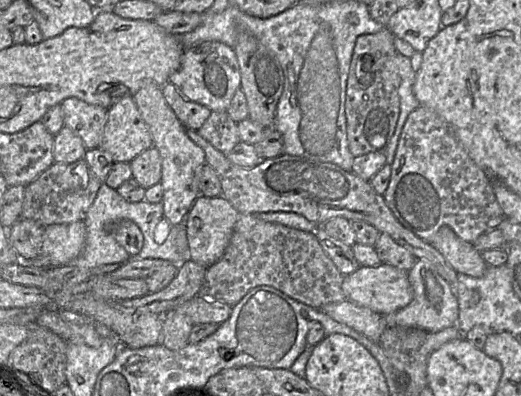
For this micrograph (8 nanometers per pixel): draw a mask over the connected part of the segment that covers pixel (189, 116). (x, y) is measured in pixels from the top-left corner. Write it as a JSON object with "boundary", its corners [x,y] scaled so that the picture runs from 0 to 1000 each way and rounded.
{"boundary":[[[330,212],[309,220],[313,245],[334,288],[357,326],[380,328],[405,288],[405,280],[380,260],[359,253]]]}

